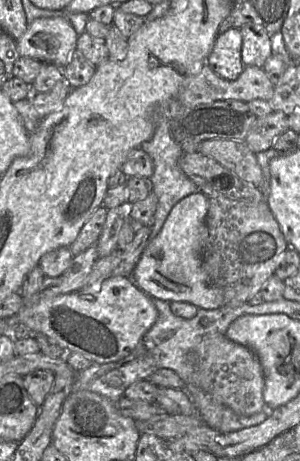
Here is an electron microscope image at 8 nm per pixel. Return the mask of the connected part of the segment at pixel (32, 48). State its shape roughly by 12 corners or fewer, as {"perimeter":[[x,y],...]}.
{"perimeter":[[41,17],[16,40],[20,56],[64,67],[78,34]]}

